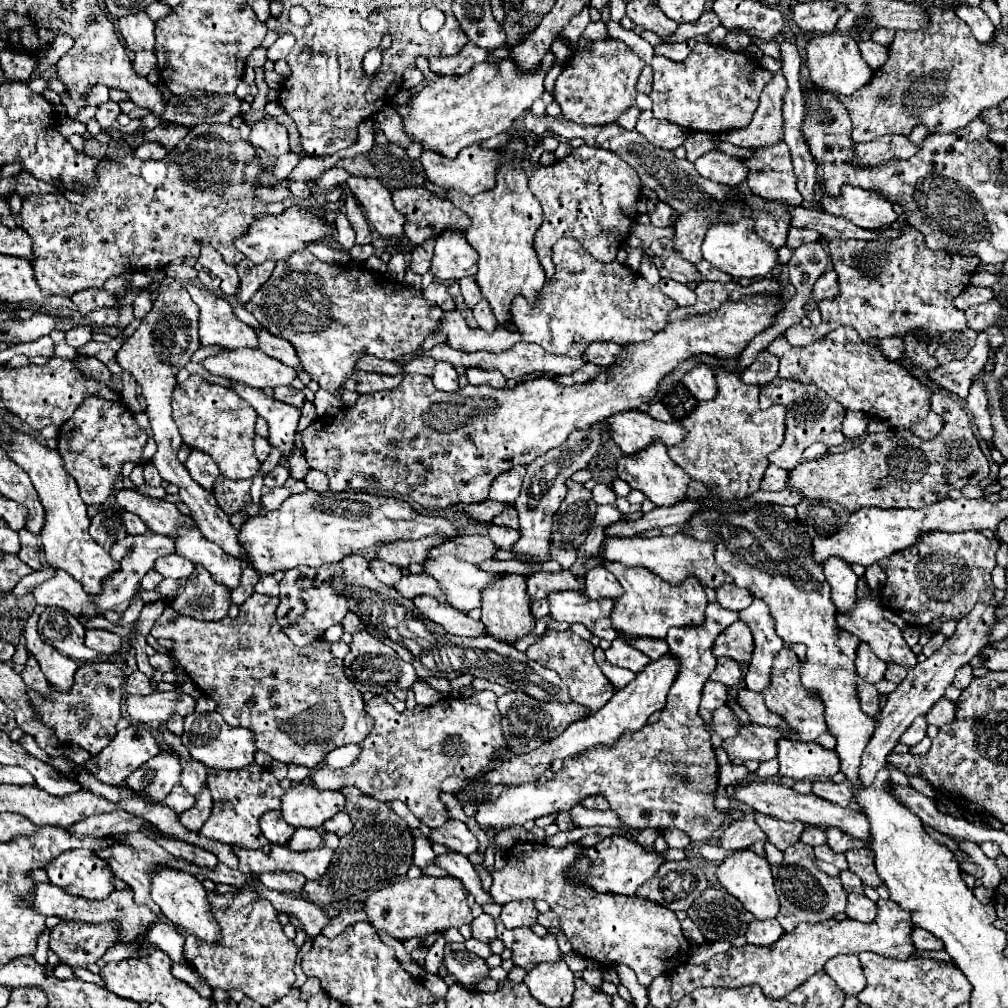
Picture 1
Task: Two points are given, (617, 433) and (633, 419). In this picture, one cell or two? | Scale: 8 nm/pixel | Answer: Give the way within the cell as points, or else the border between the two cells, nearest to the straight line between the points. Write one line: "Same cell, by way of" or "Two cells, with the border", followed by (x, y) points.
Same cell, by way of (624, 425)

